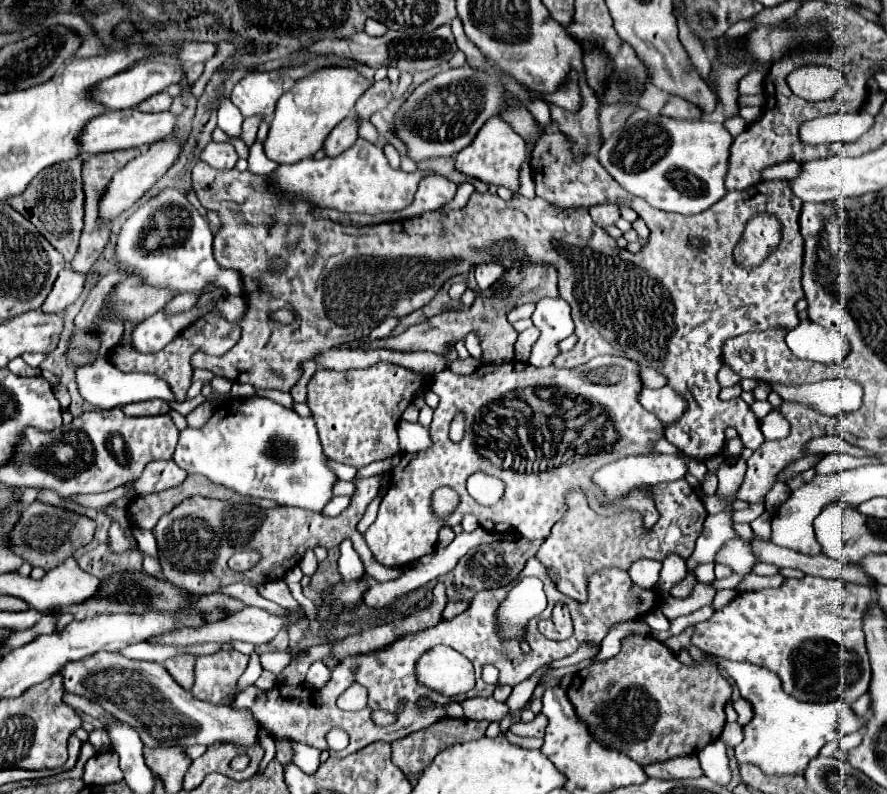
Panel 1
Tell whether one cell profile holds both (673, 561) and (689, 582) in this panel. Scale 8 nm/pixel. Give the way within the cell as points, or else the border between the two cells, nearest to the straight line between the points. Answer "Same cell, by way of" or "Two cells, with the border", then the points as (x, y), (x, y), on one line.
Two cells, with the border (669, 594), (670, 589), (672, 589), (672, 587), (675, 584), (682, 582), (686, 578), (687, 572)

